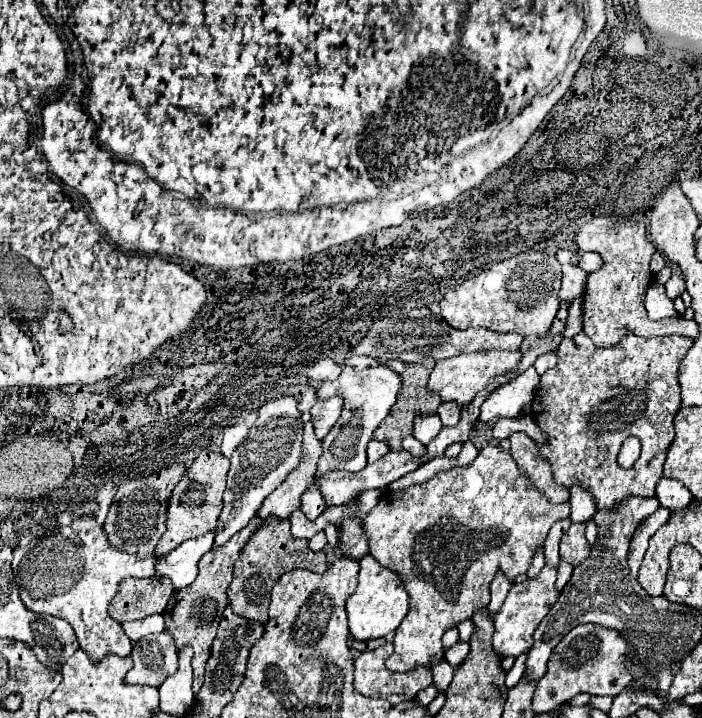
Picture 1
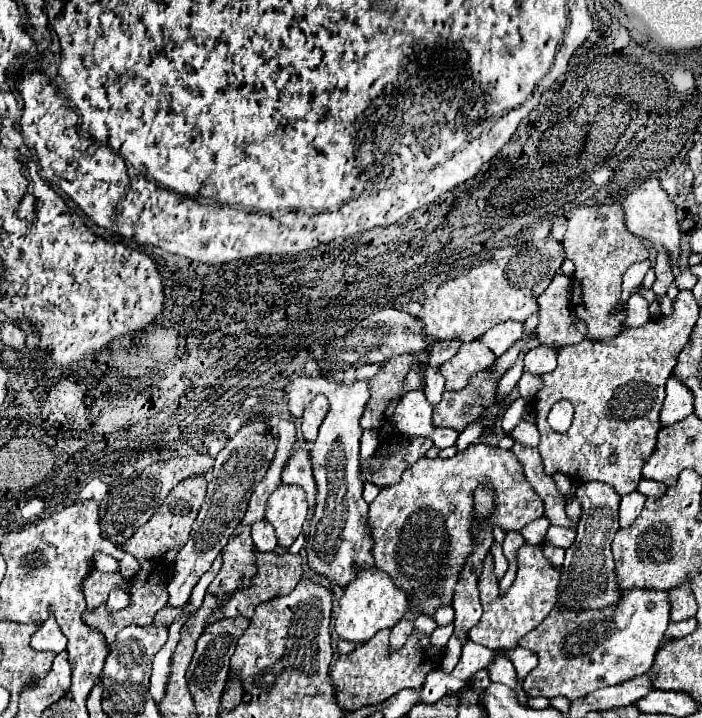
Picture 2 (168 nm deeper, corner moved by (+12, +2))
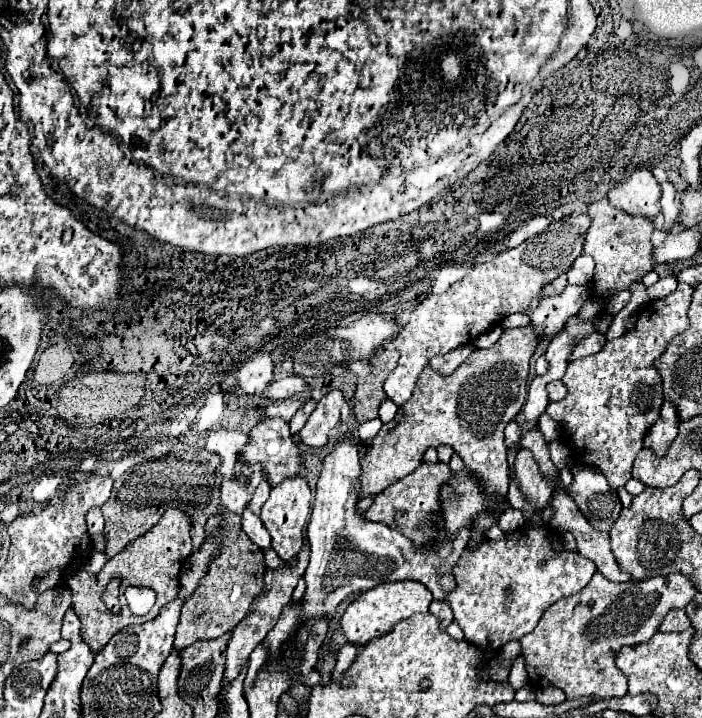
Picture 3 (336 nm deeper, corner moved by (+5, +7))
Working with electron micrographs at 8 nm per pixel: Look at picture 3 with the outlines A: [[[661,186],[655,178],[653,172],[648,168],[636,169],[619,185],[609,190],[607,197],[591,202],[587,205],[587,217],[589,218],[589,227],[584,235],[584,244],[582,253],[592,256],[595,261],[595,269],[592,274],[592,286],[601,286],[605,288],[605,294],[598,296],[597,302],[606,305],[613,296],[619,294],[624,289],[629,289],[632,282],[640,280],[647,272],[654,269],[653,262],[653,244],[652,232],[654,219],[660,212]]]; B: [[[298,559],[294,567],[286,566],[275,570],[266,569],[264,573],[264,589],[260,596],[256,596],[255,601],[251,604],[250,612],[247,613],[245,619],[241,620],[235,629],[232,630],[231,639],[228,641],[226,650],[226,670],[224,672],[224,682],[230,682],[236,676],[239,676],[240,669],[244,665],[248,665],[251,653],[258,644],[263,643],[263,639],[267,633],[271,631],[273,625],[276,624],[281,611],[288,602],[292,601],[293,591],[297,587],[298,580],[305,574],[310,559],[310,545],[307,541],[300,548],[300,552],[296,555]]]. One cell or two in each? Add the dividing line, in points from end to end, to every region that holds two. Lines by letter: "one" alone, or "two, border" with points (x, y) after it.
A: two, border (607, 197), (607, 200), (614, 207), (628, 215), (640, 216), (651, 220)
B: one

